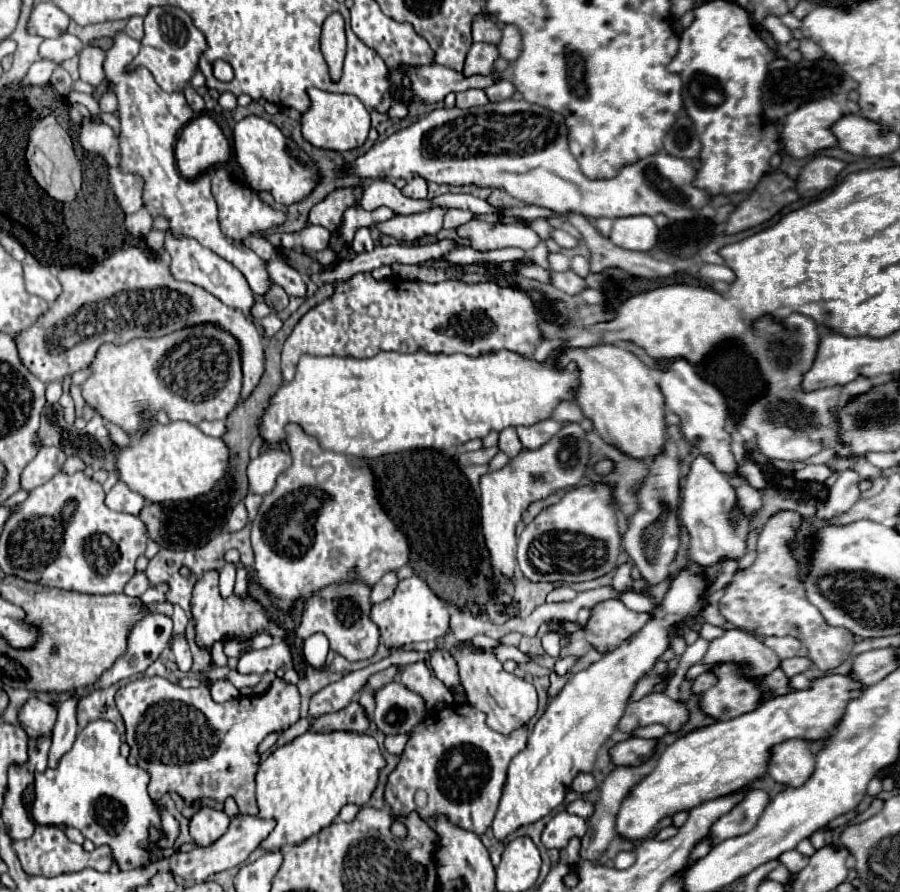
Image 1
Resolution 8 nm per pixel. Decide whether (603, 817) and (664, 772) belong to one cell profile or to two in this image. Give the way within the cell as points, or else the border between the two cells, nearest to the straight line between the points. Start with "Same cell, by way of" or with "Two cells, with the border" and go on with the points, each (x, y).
Two cells, with the border (618, 834), (616, 820), (621, 803), (631, 792), (631, 789), (655, 768), (658, 754)

